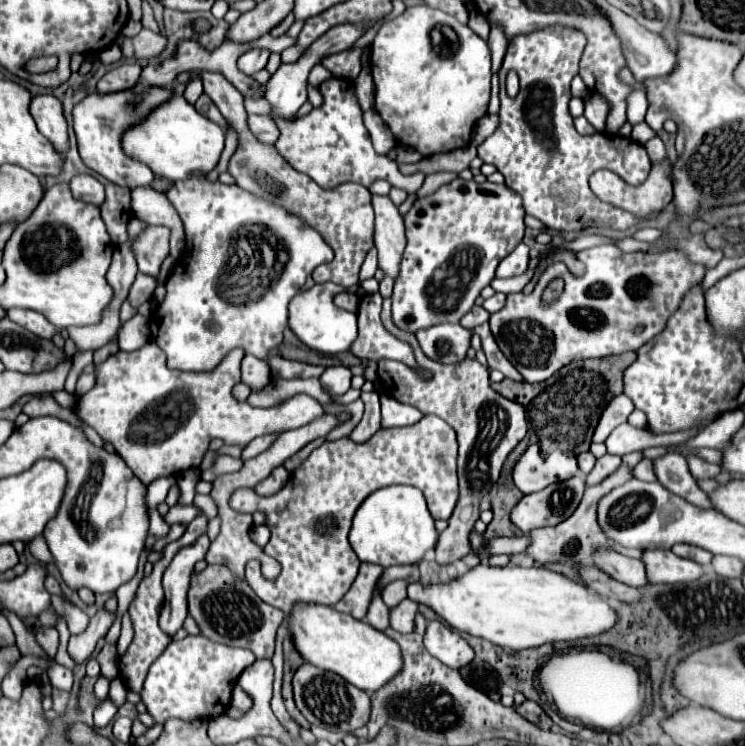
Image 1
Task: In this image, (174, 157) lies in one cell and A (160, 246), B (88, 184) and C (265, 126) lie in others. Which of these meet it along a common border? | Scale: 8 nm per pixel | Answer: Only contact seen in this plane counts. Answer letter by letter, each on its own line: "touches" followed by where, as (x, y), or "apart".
A: apart
B: apart
C: apart

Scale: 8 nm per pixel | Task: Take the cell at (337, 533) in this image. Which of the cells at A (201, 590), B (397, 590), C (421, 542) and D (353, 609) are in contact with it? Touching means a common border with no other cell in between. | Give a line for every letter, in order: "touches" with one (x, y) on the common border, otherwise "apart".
A: touches (262, 599)
B: apart
C: touches (370, 494)
D: touches (350, 585)

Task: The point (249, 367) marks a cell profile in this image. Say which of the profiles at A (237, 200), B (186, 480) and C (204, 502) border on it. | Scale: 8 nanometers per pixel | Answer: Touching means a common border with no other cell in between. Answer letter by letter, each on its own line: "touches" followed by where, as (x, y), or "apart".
A: touches (257, 356)
B: apart
C: apart

